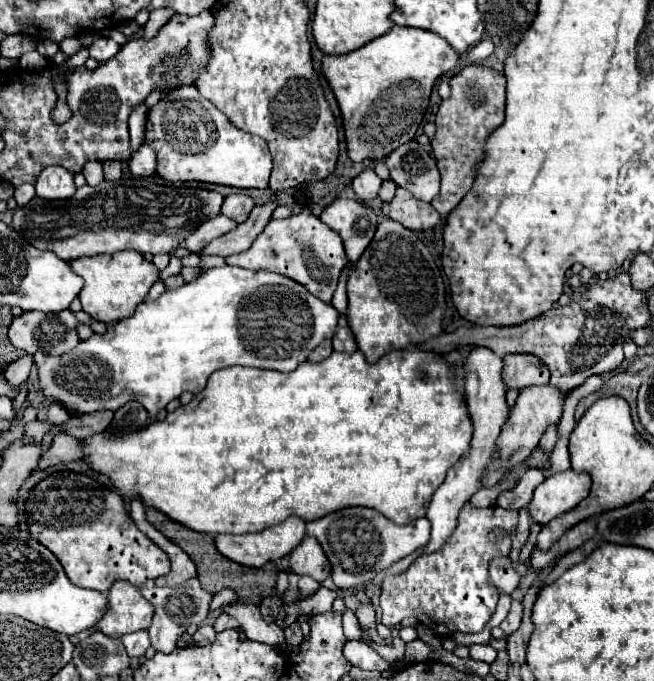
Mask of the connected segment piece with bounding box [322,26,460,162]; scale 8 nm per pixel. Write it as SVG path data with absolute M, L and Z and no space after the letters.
M392 26L382 38L350 54L324 56L322 72L342 110L350 160L384 160L394 148L414 138L436 80L456 70L458 58L456 50L438 34L406 26Z

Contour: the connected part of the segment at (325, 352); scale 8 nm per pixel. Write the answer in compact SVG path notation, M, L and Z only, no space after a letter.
M328 340L328 342L322 342L322 344L308 356L308 360L310 360L310 362L320 362L320 360L326 360L330 354L332 354L332 342Z

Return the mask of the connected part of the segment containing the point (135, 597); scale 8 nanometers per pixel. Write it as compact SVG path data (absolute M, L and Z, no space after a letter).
M118 580L108 592L108 610L96 624L96 630L120 638L126 632L146 630L152 618L154 606L140 594L140 588L126 580Z

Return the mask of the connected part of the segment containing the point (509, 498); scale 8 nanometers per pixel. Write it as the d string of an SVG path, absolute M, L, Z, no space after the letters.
M530 468L522 478L520 482L516 484L516 488L512 490L506 490L498 496L498 506L502 508L514 508L514 510L520 510L520 508L526 508L532 500L532 492L538 484L542 484L544 476L540 470L536 468Z

